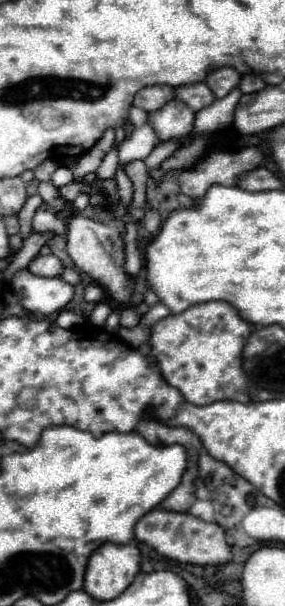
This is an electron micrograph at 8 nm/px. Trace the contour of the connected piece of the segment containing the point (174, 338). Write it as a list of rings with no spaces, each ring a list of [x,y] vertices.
[[[221,301],[199,303],[185,309],[179,315],[169,315],[153,325],[151,339],[149,339],[153,347],[151,355],[157,359],[165,381],[177,387],[183,393],[183,397],[193,405],[207,405],[223,399],[247,403],[249,395],[245,393],[245,387],[247,387],[245,375],[241,375],[241,347],[245,347],[245,339],[249,337],[249,331],[251,331],[251,325],[243,321],[237,315],[235,307],[231,307],[229,303],[221,303]]]

